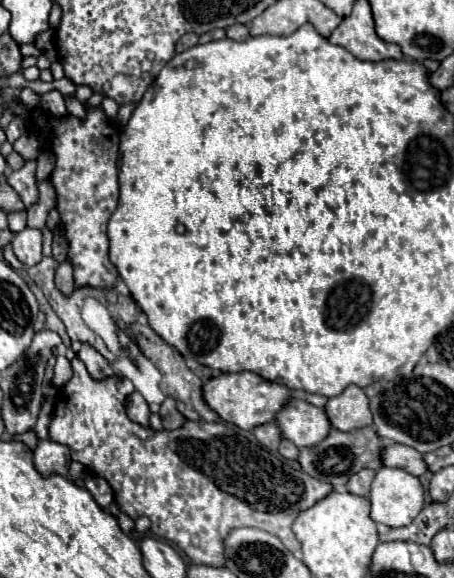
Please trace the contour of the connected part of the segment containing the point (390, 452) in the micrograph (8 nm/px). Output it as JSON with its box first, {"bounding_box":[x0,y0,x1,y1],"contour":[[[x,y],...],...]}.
{"bounding_box":[383,442,427,478],"contour":[[[395,442],[385,444],[383,466],[407,470],[409,474],[413,474],[417,478],[427,472],[427,464],[425,464],[421,452],[413,450],[411,446],[401,446],[401,444],[395,444]]]}

